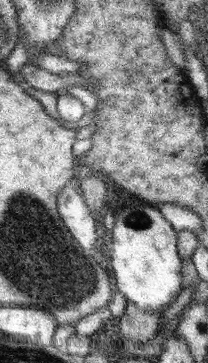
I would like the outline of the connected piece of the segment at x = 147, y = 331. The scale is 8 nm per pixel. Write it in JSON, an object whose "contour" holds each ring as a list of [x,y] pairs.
{"contour":[[[127,301],[124,314],[118,322],[119,337],[132,343],[146,343],[154,338],[158,330],[159,312],[140,310],[134,302]]]}

